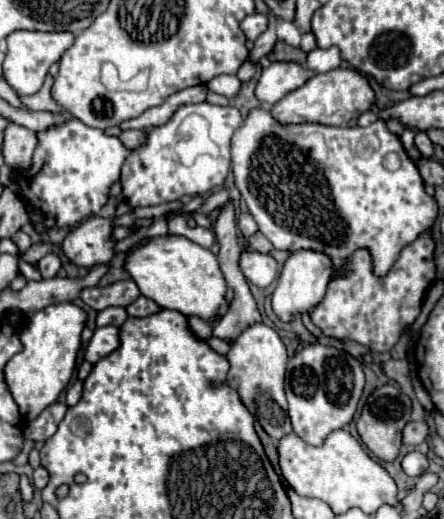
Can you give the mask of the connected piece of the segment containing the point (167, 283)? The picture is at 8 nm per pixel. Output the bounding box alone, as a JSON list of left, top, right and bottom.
[125,237,229,321]

